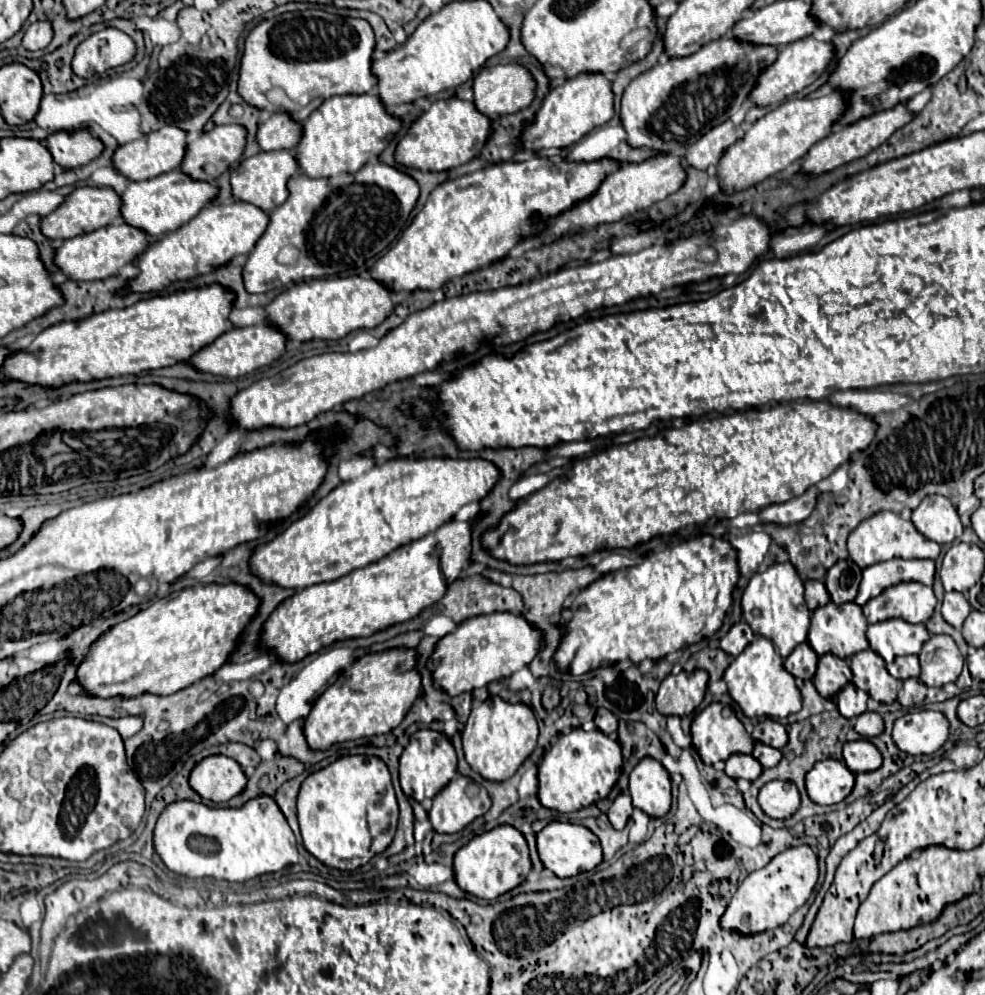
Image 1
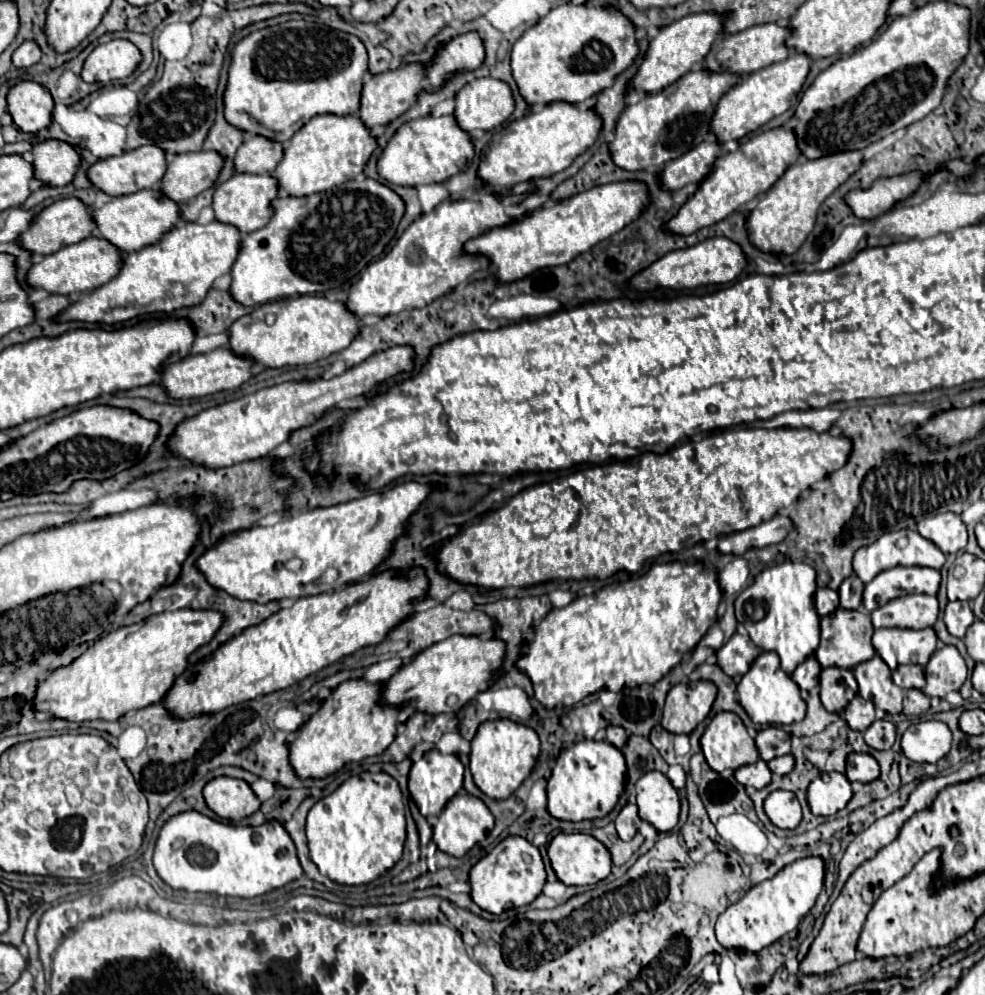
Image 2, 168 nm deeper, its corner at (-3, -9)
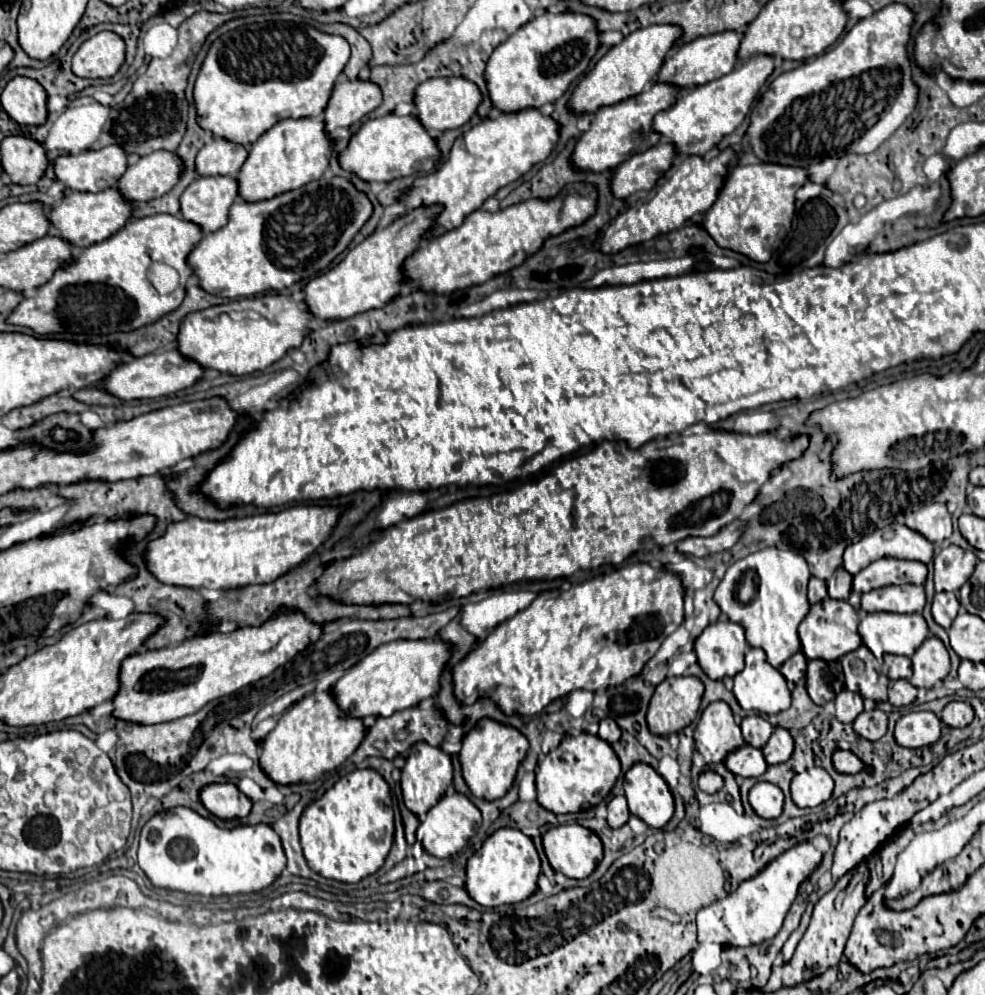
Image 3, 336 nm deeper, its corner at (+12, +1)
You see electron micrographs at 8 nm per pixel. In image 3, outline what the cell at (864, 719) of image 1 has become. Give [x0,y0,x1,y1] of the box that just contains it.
[853,708,887,742]

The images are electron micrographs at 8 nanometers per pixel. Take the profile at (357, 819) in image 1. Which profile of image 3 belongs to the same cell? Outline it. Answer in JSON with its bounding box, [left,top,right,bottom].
[299,770,393,882]

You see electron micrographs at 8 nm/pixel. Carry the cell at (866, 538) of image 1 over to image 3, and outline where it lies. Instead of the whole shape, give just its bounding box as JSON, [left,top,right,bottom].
[843,524,933,574]

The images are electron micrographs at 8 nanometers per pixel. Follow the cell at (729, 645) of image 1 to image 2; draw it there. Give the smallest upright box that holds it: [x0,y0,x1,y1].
[716,632,760,678]

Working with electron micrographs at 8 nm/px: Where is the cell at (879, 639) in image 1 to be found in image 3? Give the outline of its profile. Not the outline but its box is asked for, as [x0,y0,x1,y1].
[859,612,929,658]

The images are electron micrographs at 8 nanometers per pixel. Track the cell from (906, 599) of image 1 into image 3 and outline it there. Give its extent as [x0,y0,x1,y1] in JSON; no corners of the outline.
[861,584,924,614]

